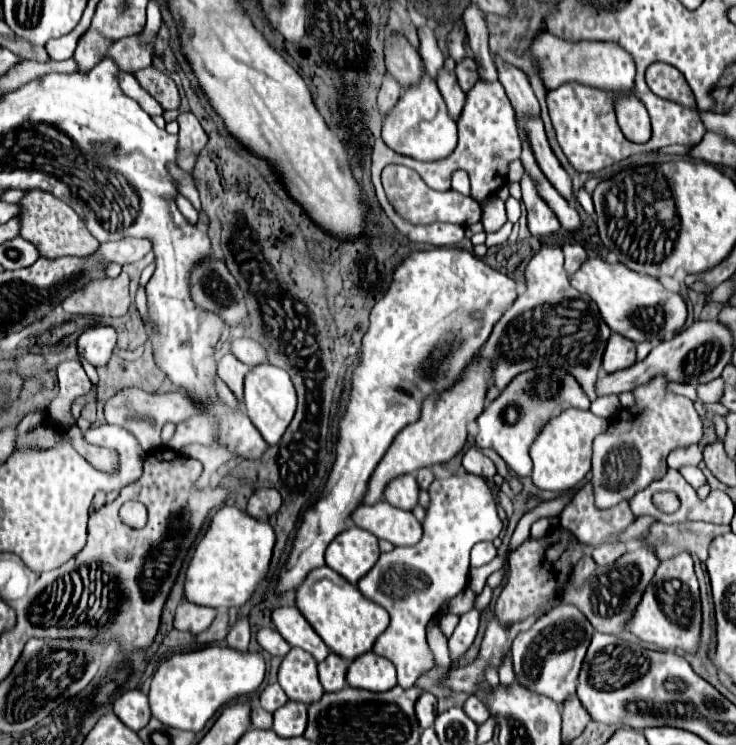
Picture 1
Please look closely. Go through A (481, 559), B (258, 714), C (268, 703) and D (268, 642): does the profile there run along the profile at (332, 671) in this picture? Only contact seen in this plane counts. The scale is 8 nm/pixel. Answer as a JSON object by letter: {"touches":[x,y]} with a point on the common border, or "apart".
{"A":"apart","B":"apart","C":"apart","D":"apart"}

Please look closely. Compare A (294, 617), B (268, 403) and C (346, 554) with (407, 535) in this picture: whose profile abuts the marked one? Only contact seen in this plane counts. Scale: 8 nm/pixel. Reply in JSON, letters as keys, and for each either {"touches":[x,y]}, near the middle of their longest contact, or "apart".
{"A":"apart","B":"apart","C":{"touches":[366,530]}}

